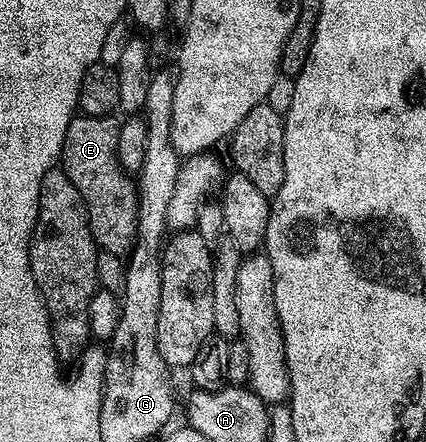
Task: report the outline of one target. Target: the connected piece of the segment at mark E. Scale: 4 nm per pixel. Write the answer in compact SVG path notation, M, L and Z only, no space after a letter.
M80 113L71 119L65 132L65 144L61 155L61 168L69 180L73 180L73 188L81 192L81 200L87 209L87 223L96 247L104 254L126 255L135 244L135 228L137 226L137 186L118 162L117 142L120 123L106 114Z

